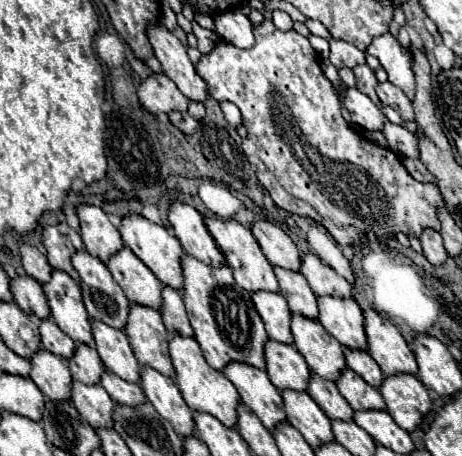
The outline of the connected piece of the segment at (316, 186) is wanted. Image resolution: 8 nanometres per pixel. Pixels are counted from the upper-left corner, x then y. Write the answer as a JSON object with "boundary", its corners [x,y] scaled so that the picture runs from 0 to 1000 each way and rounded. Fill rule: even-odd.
{"boundary":[[[587,44],[548,61],[548,75],[556,96],[543,110],[517,110],[496,92],[474,92],[452,118],[439,118],[422,145],[426,162],[448,180],[457,215],[474,224],[496,219],[517,232],[526,276],[535,281],[526,333],[543,355],[569,355],[630,430],[673,447],[703,482],[690,491],[699,491],[734,535],[777,535],[781,518],[794,509],[820,522],[855,522],[864,509],[907,522],[920,500],[950,509],[955,491],[946,465],[963,456],[950,408],[898,395],[842,325],[812,320],[777,298],[773,285],[755,281],[738,254],[734,206],[708,167],[699,167],[690,118],[673,105],[669,88],[639,66],[600,66]]]}

